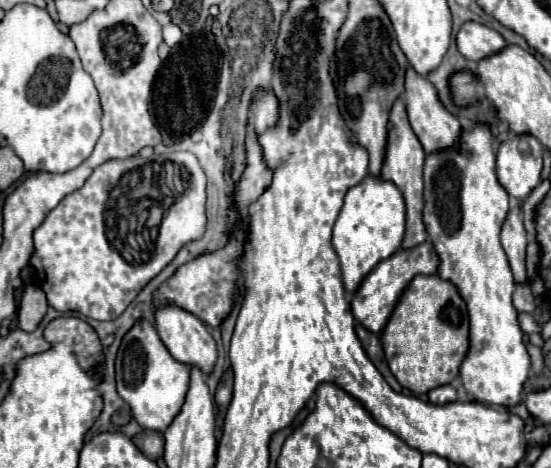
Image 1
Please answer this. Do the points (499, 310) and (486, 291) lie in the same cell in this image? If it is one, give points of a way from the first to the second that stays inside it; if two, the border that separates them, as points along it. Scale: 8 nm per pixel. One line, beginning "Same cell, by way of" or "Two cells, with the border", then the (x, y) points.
Same cell, by way of (486, 303)

